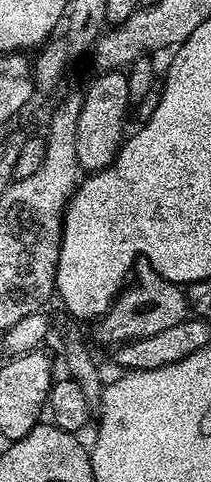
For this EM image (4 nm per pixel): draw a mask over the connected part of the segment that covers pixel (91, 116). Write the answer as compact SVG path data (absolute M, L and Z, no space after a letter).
M106 69L90 83L90 88L82 95L82 108L76 125L76 157L83 172L102 171L112 165L118 156L118 148L124 142L122 130L126 127L126 109L130 107L128 81L118 69Z

